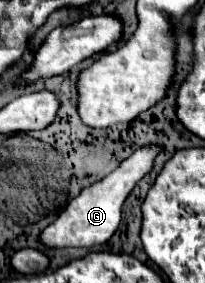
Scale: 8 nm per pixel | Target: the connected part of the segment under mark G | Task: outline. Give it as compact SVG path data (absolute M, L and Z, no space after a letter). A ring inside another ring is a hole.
M142 147L134 151L126 161L120 163L116 171L106 175L102 181L82 189L82 193L68 201L68 205L58 213L58 217L40 233L40 243L48 249L64 249L64 247L94 247L104 245L118 229L120 215L122 215L122 203L132 193L134 185L150 171L154 165L154 147Z

